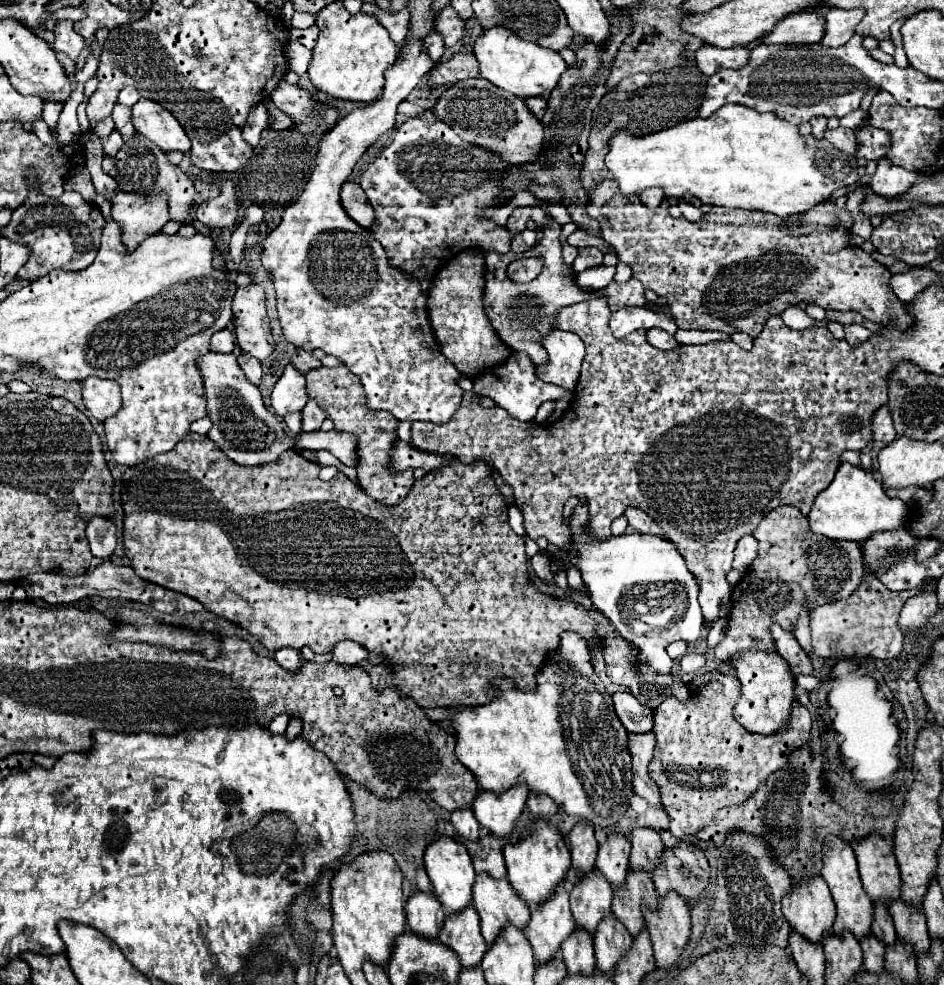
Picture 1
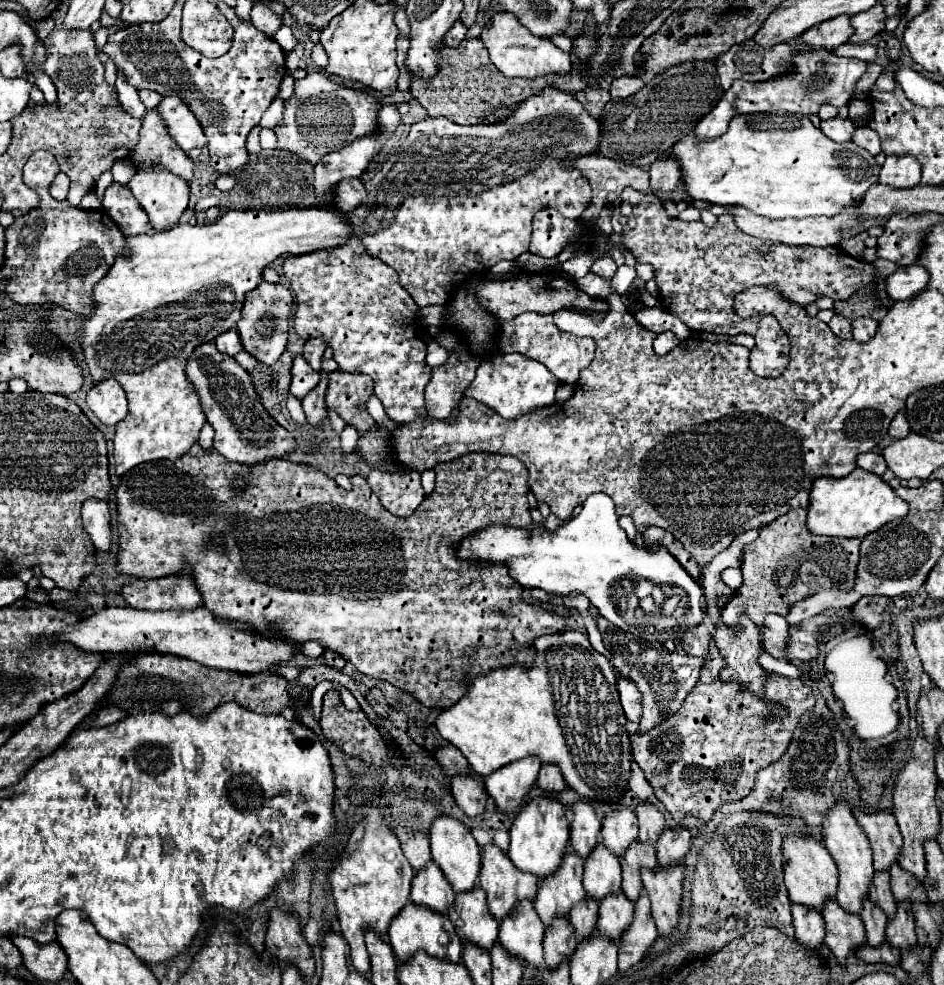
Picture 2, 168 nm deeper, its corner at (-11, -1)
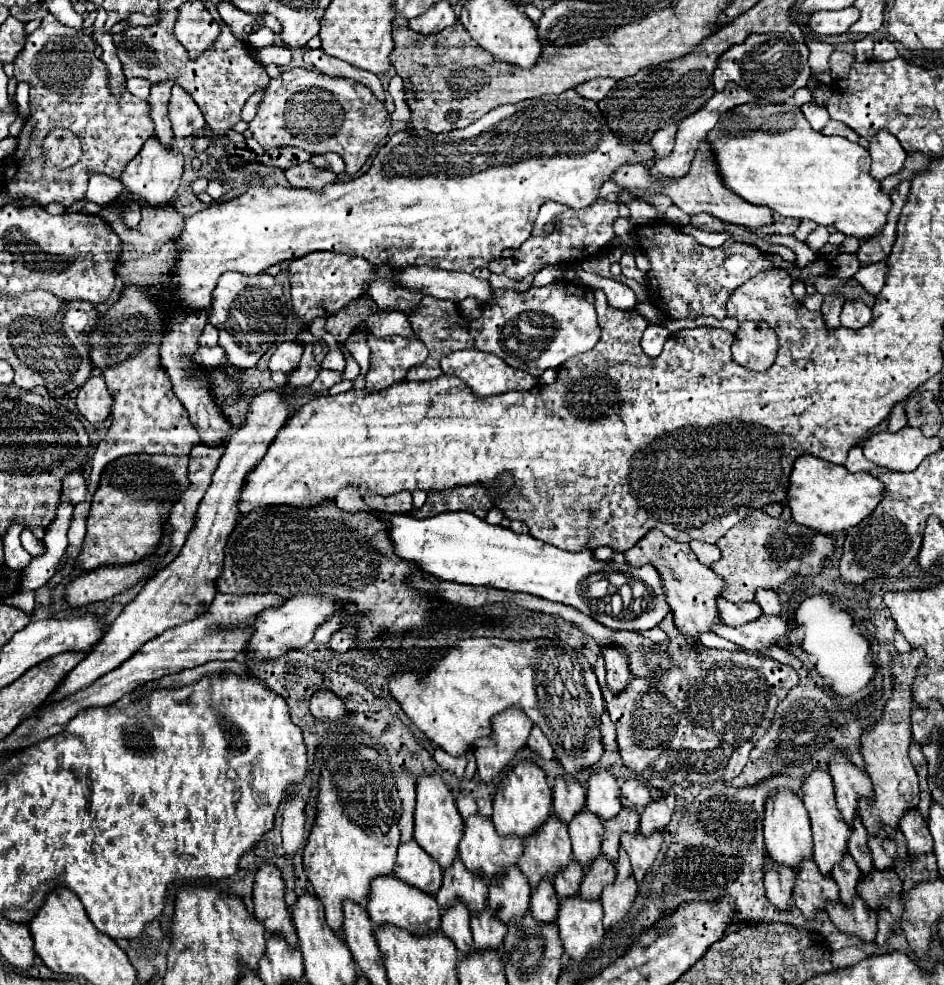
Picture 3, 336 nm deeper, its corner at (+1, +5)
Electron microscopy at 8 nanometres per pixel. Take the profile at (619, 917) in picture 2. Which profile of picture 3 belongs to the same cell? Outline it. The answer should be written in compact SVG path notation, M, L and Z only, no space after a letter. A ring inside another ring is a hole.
M596 857L594 863L586 869L584 877L582 877L582 885L580 885L580 899L588 899L588 901L600 901L600 895L604 891L604 887L608 883L612 883L612 879L616 879L616 869L614 865L604 857Z

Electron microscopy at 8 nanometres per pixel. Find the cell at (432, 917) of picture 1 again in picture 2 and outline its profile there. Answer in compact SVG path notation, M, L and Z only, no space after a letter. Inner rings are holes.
M428 861L420 871L416 871L410 889L410 901L430 907L438 913L448 913L454 901L454 891L434 861Z

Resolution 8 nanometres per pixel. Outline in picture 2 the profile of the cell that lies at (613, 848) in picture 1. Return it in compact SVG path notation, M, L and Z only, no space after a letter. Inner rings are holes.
M618 807L616 811L606 813L602 821L600 839L602 843L612 849L616 855L624 853L624 849L636 841L638 833L638 819L630 807Z

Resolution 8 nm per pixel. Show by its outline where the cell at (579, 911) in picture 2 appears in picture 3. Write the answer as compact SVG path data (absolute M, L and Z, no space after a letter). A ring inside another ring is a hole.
M570 863L570 865L568 865L568 871L556 875L554 881L552 881L558 897L560 897L560 899L568 899L568 897L578 895L582 877L584 877L584 869L582 869L578 863Z

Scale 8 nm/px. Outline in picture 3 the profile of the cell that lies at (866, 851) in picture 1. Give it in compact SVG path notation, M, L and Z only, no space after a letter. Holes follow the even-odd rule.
M838 753L830 761L830 775L832 775L834 787L836 787L838 809L844 817L844 821L848 821L852 825L854 817L858 815L860 799L864 797L866 801L872 801L872 797L874 797L872 783L868 779L868 775L862 775L856 765L852 765L848 759L844 759L844 755L838 755Z

